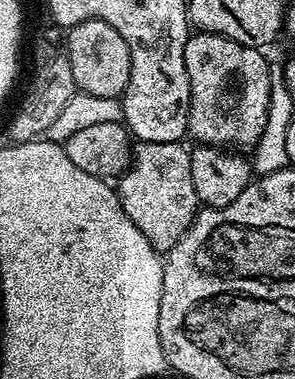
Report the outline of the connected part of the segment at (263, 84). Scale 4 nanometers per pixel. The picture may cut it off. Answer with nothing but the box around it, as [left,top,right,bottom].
[185,31,270,151]

